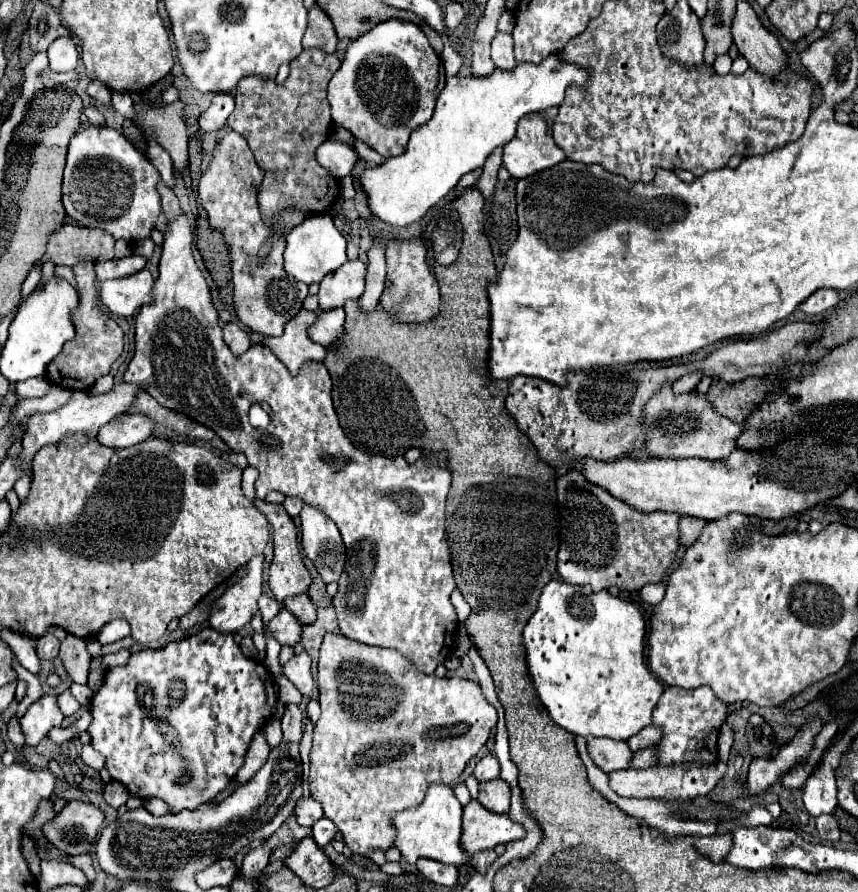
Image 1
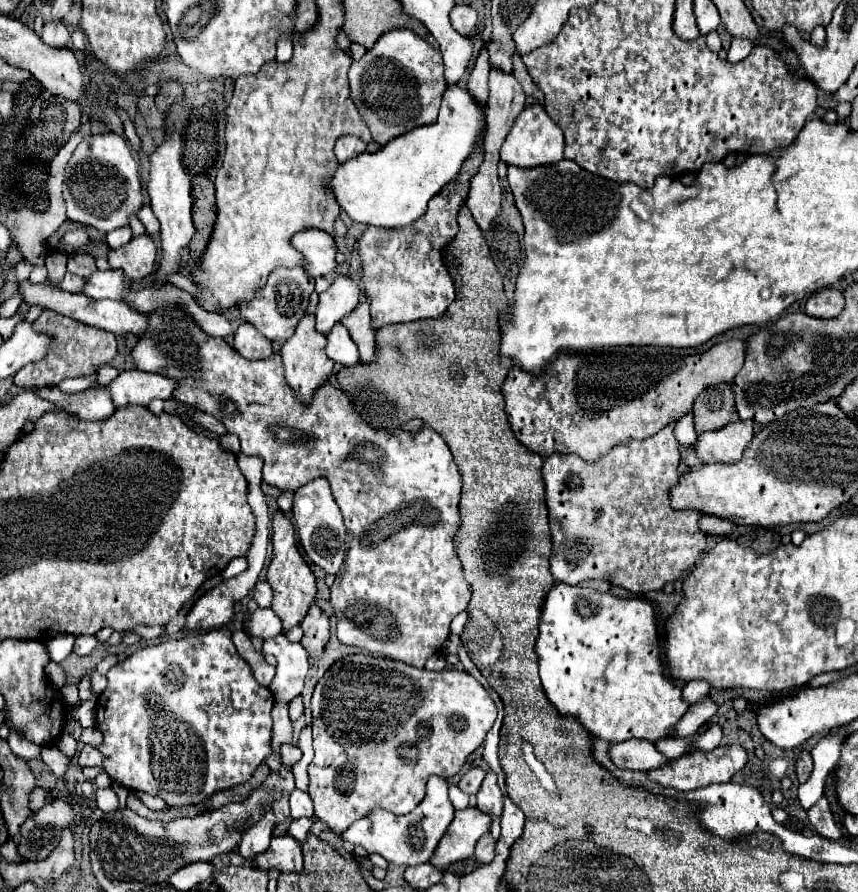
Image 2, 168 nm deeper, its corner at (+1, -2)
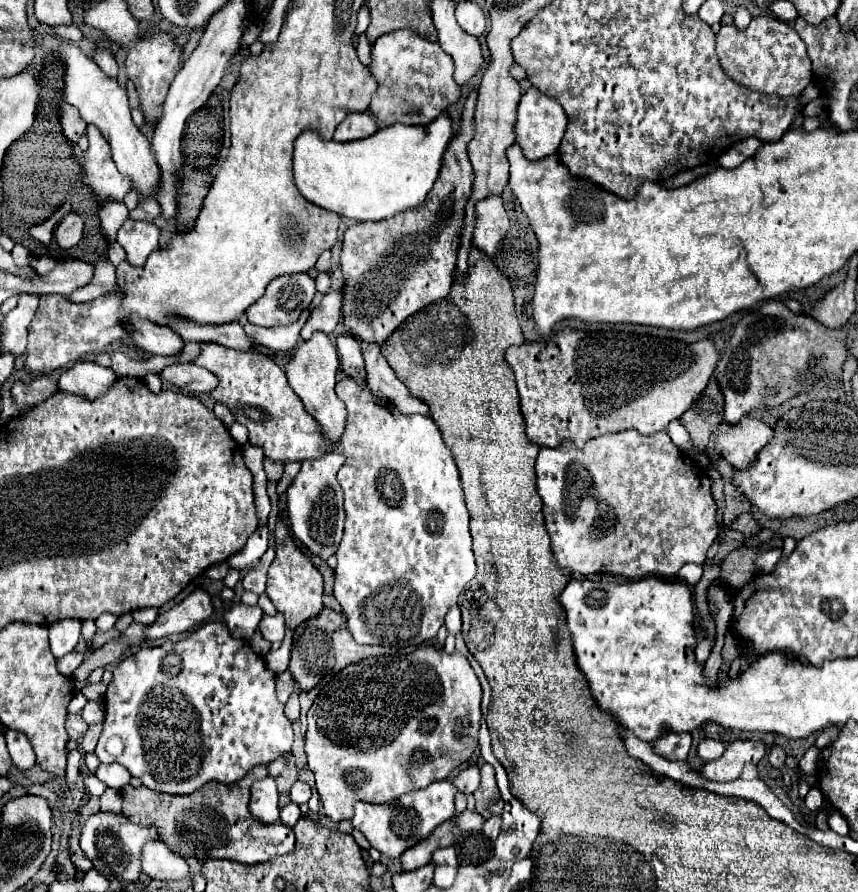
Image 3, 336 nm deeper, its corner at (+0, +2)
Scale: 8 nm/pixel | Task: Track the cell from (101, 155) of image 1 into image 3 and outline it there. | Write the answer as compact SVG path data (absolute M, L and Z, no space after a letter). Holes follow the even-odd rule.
M88 125L88 141L90 147L84 153L82 161L82 179L88 185L100 205L110 201L122 201L128 191L132 191L130 177L122 175L112 161L110 145L104 141L102 133Z

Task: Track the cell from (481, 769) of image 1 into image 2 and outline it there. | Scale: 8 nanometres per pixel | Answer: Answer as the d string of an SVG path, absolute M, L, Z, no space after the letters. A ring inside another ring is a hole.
M471 767L471 769L461 777L459 789L461 789L463 793L467 793L467 795L475 795L475 793L479 791L479 787L481 787L483 777L485 777L485 771L483 771L483 769Z

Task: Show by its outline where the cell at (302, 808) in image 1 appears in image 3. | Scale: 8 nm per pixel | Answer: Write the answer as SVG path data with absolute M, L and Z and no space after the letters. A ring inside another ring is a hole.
M296 781L296 783L292 785L292 789L290 789L290 799L292 799L292 803L296 803L296 805L308 803L308 799L310 799L310 787L308 787L306 783Z

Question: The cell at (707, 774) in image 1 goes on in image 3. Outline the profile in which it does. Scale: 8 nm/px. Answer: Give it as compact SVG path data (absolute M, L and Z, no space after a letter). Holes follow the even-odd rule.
M734 741L728 743L722 757L702 763L702 769L696 769L702 779L708 781L732 781L740 777L746 763L758 763L766 753L766 747L760 741Z

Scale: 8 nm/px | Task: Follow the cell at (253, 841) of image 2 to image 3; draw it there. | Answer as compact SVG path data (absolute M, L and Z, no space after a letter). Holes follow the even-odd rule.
M276 777L260 779L252 785L252 797L250 797L250 813L256 821L270 825L280 819L278 815L278 789L276 789Z

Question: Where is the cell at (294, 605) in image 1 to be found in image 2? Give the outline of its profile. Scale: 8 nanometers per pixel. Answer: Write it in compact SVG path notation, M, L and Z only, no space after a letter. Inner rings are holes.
M311 605L307 617L301 621L301 629L301 645L307 649L309 657L321 657L329 641L329 617L317 605Z

